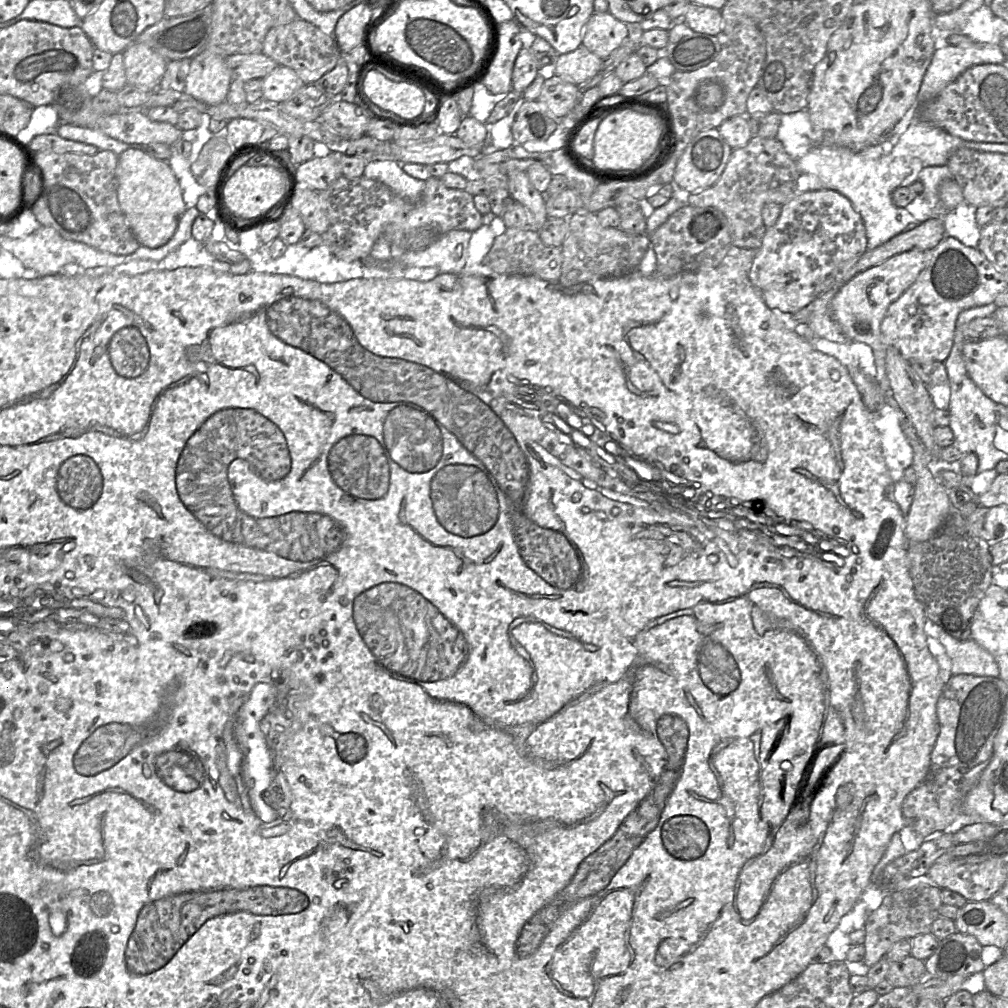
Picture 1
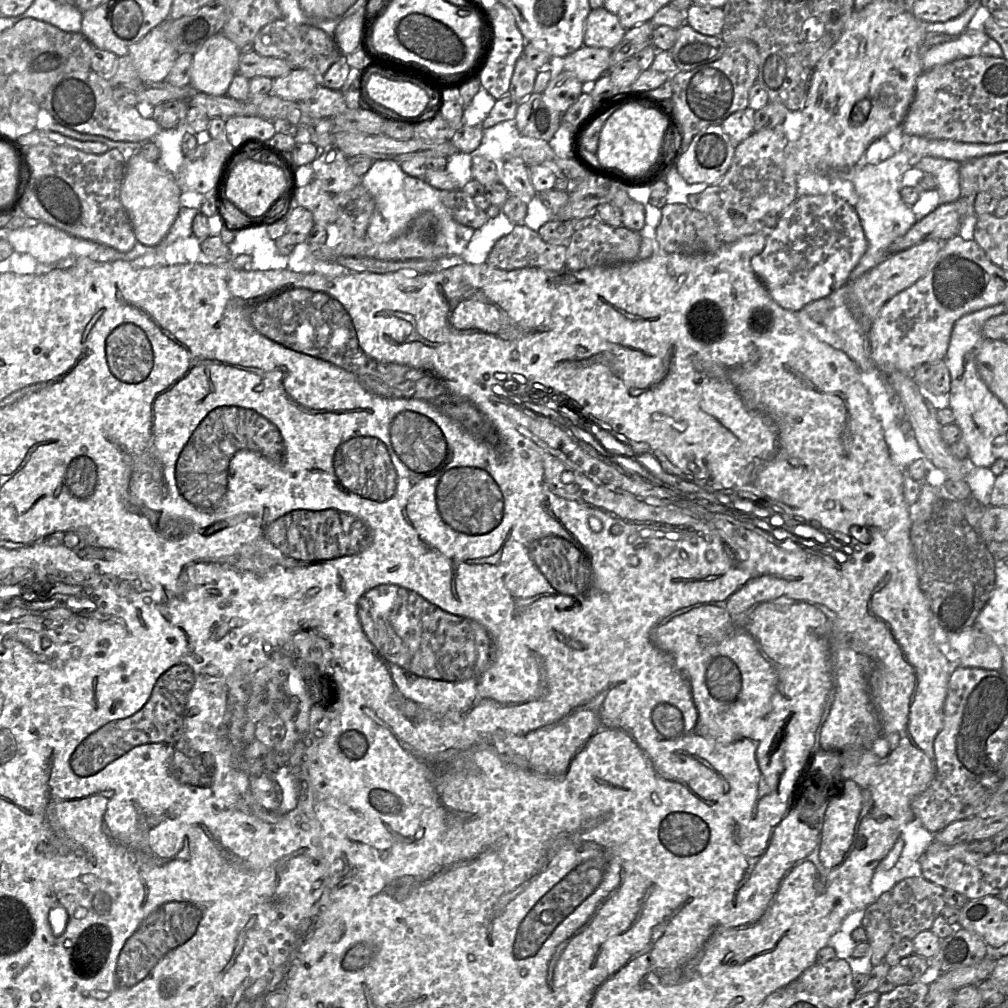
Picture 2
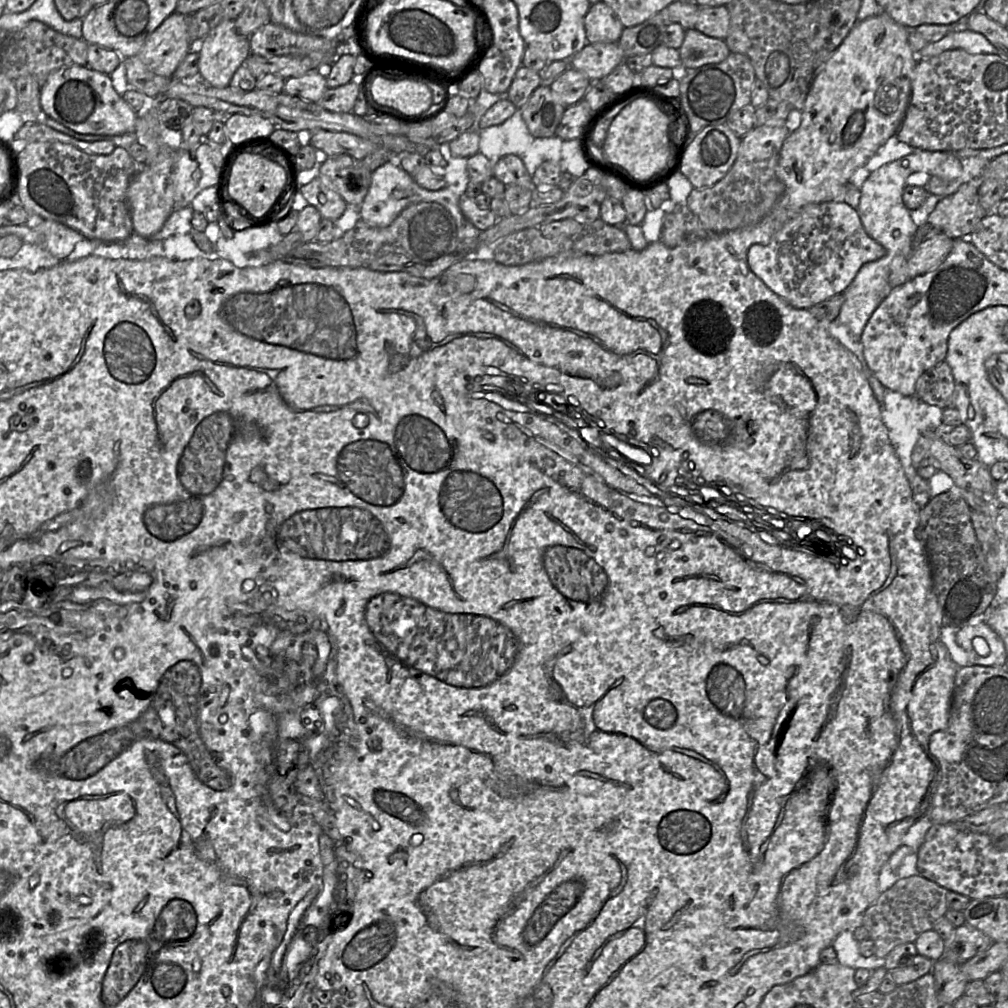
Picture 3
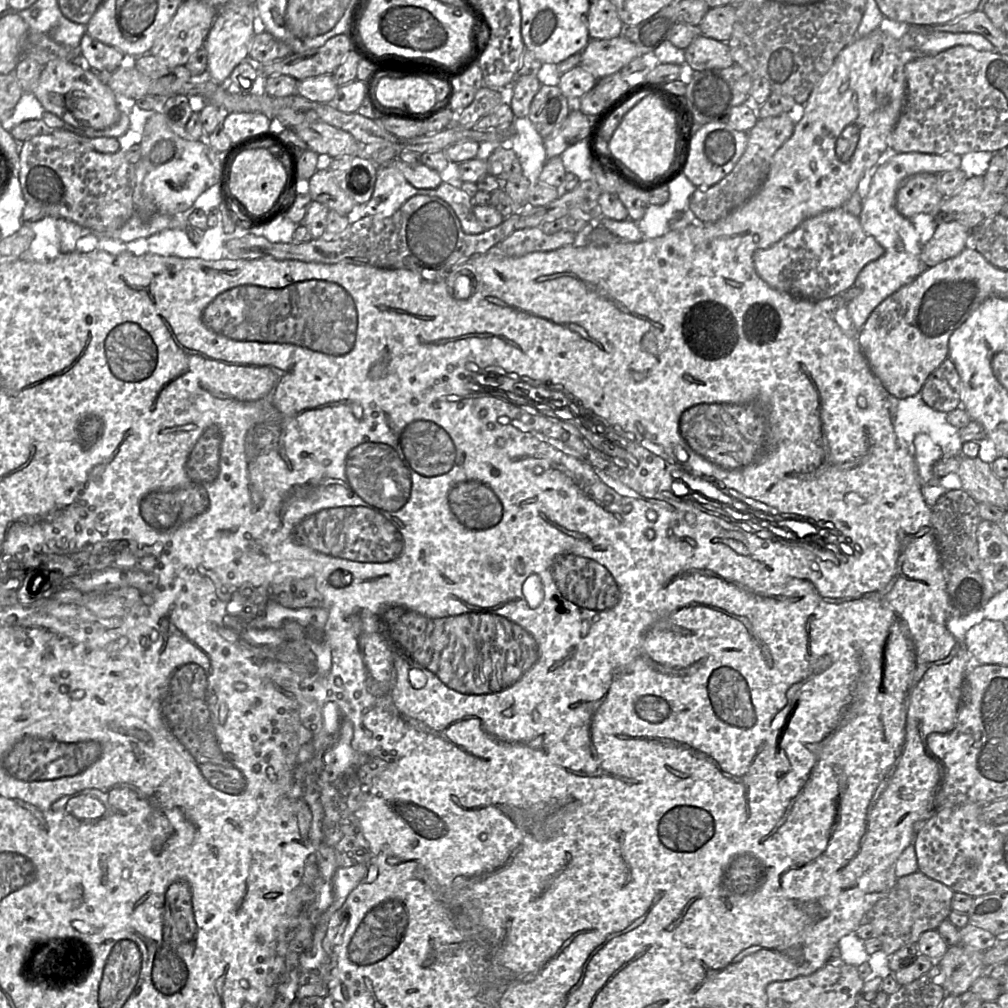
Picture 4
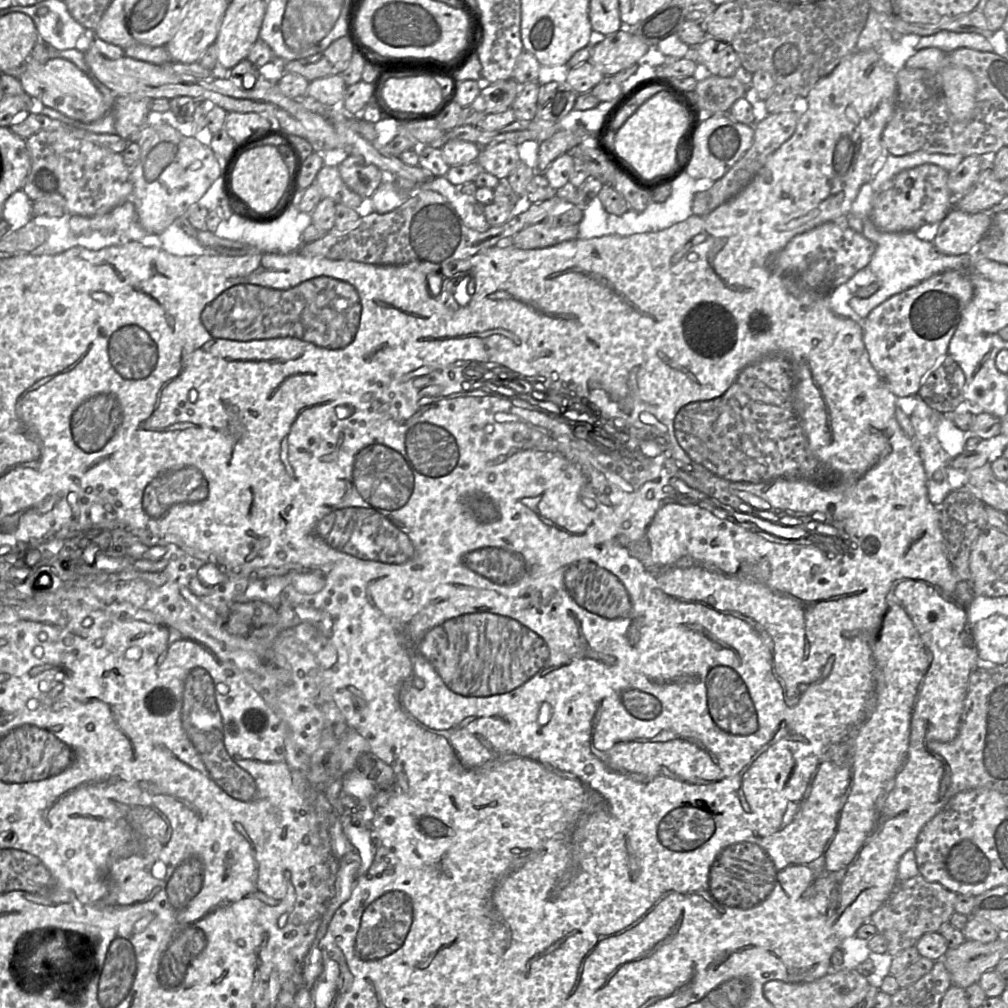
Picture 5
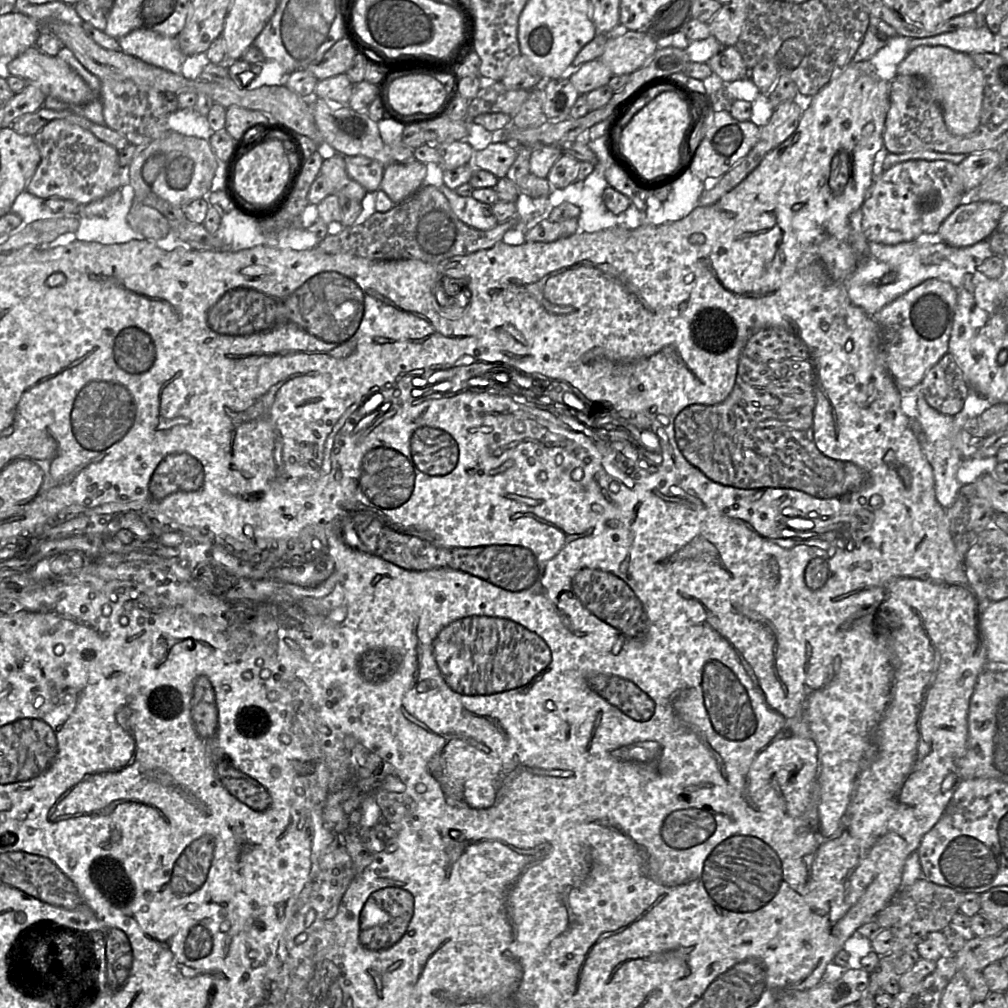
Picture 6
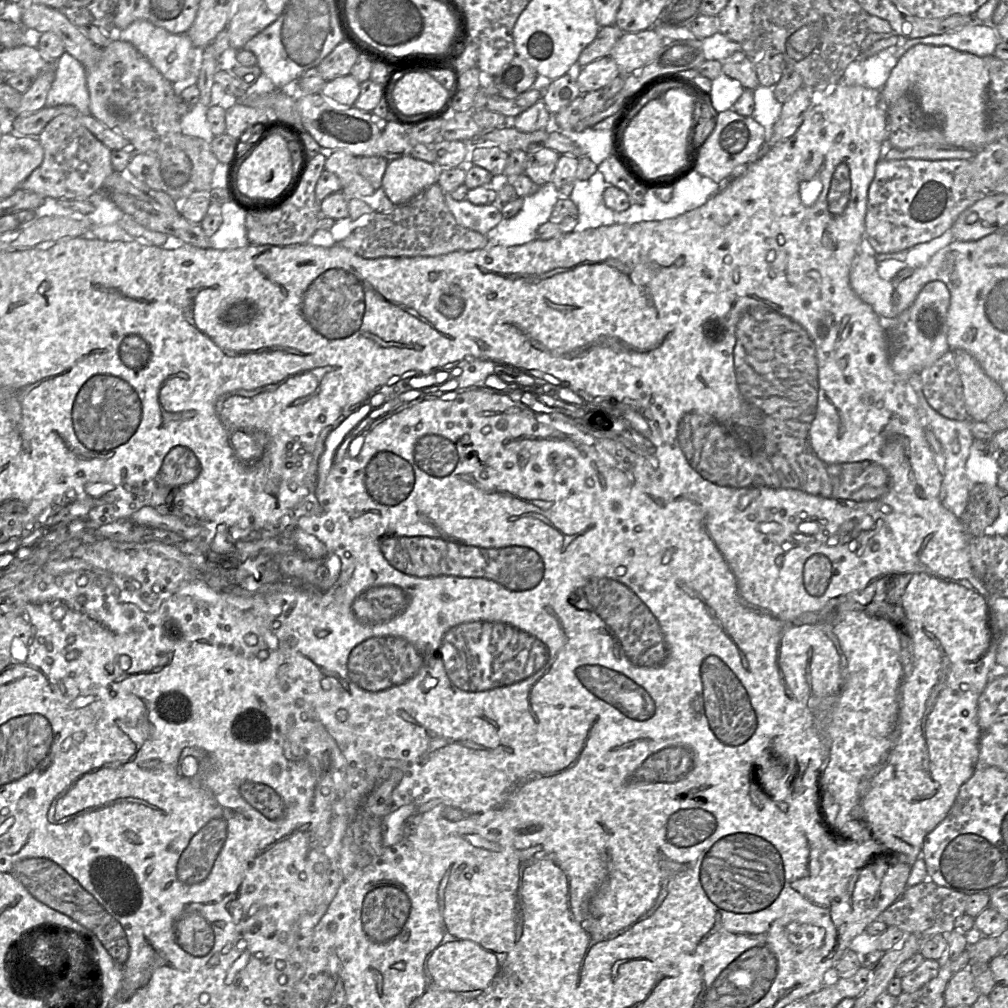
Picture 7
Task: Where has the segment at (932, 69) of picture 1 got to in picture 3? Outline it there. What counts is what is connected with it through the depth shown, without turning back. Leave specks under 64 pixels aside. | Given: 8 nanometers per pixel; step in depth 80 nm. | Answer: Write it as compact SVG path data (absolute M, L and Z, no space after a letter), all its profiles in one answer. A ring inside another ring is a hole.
M969 29L949 33L940 40L929 43L917 55L918 59L927 59L954 49L962 49L970 54L999 55L999 50L983 34Z

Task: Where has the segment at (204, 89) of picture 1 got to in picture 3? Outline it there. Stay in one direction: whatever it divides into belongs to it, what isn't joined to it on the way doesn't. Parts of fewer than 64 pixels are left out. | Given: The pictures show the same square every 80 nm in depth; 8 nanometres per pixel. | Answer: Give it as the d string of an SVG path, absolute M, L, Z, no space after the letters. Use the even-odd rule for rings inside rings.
M225 20L197 45L197 52L200 79L209 86L225 88L251 54L250 41L237 31L235 21Z

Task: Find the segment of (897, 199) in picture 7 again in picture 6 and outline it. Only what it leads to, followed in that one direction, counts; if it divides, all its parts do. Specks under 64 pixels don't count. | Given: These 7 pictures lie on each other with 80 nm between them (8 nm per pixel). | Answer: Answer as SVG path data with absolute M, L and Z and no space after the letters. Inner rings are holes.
M909 160L893 165L874 179L862 204L862 231L867 241L884 245L915 241L921 234L936 234L944 220L967 198L956 164L946 160Z

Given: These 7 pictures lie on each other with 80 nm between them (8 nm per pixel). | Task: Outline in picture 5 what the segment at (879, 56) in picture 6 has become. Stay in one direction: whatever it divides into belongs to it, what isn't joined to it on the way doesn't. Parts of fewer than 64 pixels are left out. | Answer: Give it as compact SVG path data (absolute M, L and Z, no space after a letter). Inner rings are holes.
M906 34L899 40L891 42L880 40L873 49L879 53L883 62L897 73L905 67L906 61L918 51L916 45L920 39L921 36L917 34Z

